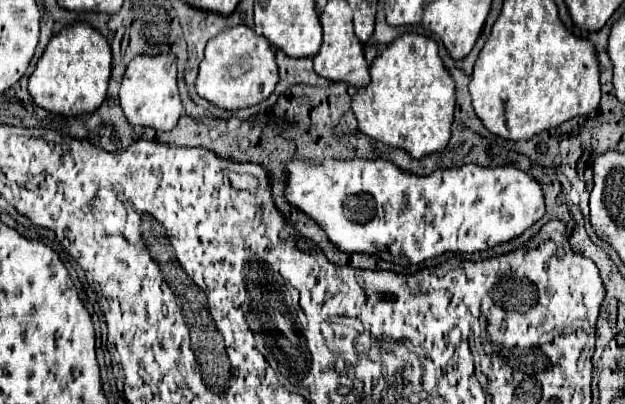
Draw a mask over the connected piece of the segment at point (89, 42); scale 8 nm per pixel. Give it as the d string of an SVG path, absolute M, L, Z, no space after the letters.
M73 23L51 37L35 71L29 77L29 95L33 101L59 115L83 115L95 111L107 93L111 77L111 45L89 23Z

